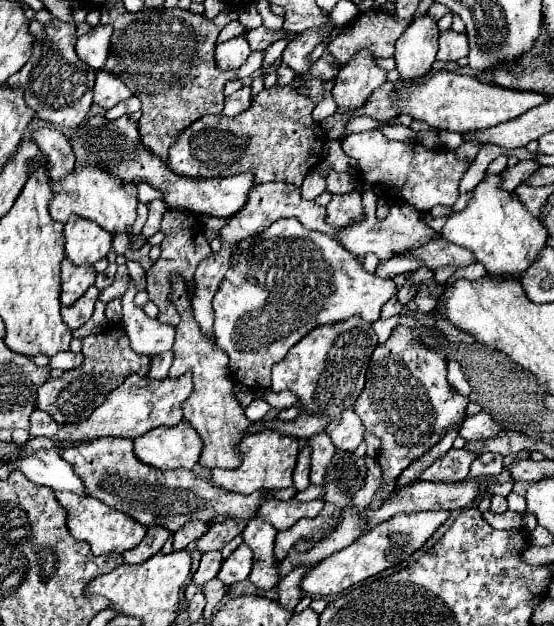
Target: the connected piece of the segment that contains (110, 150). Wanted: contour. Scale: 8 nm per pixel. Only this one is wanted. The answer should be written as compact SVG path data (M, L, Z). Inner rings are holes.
M88 116L70 136L70 144L76 154L76 172L86 166L100 166L124 184L146 180L152 188L164 194L168 208L184 208L196 214L228 218L238 212L238 208L242 208L242 204L246 202L246 192L254 186L250 174L234 174L226 178L190 178L172 172L166 160L162 160L142 144L138 122L130 116L122 116L118 120L108 120L106 116Z

